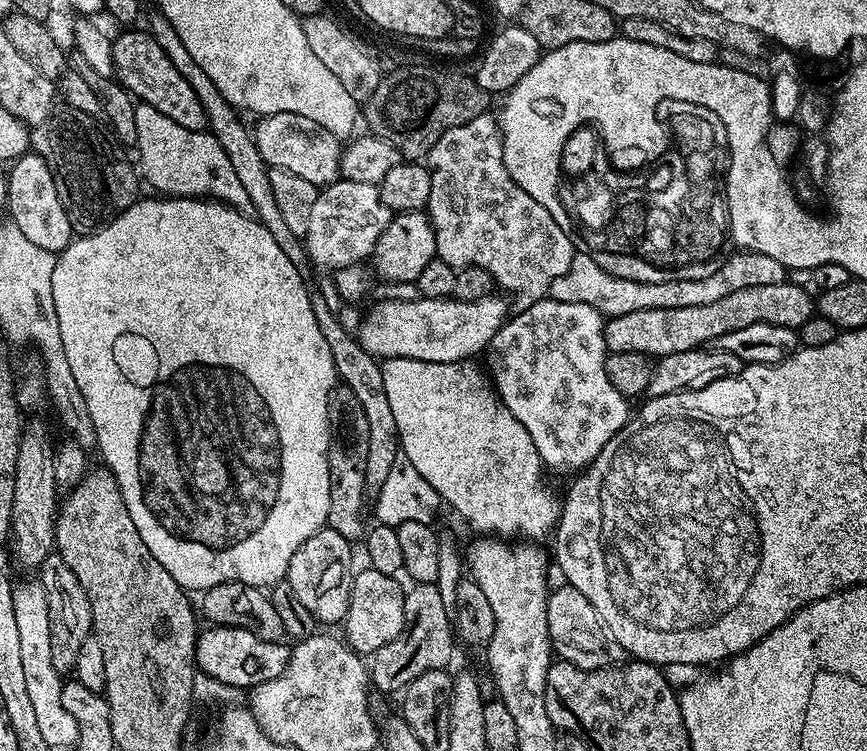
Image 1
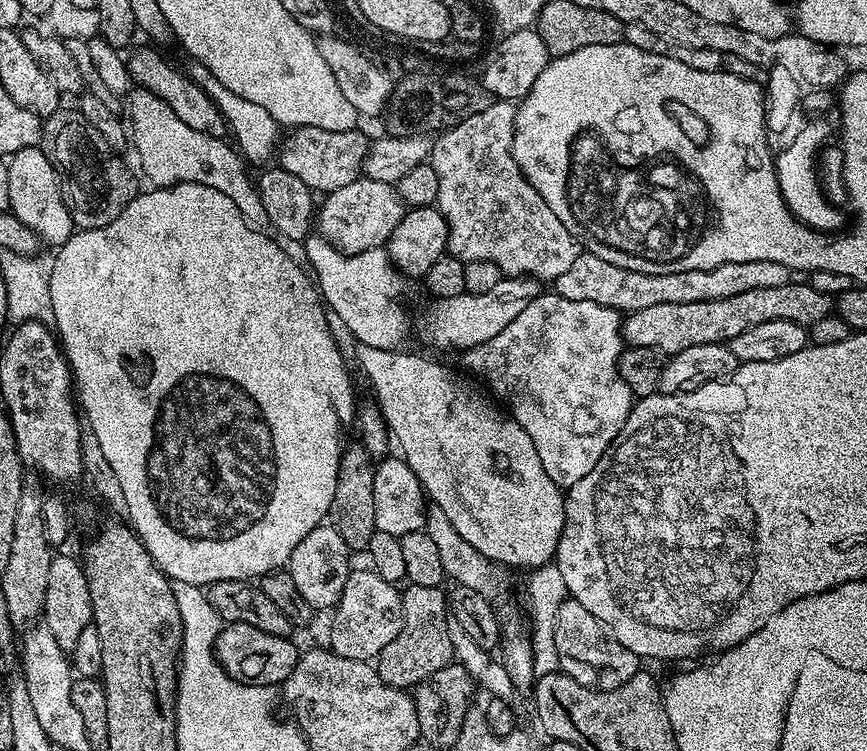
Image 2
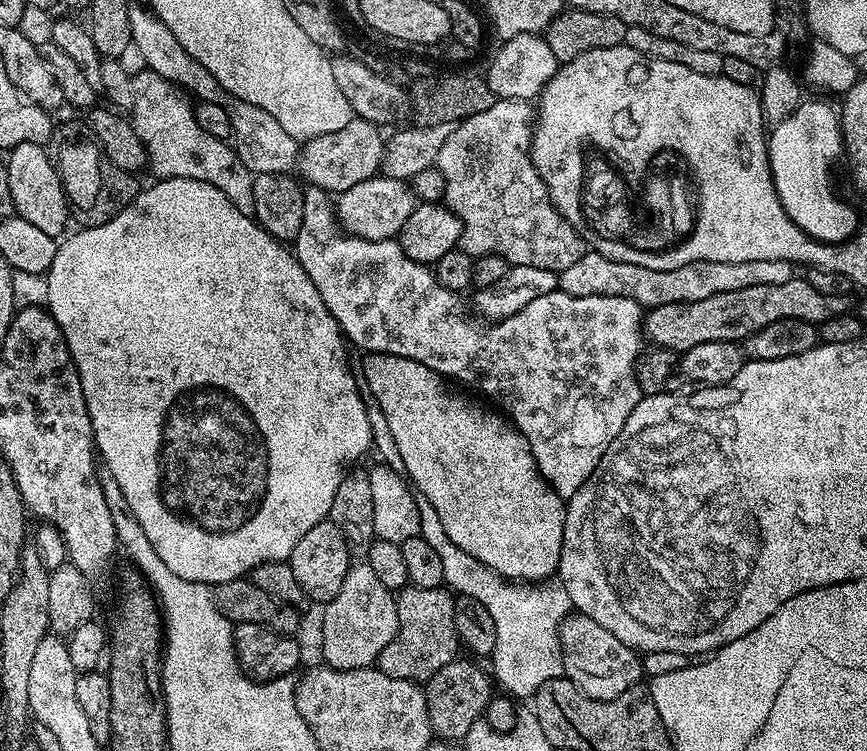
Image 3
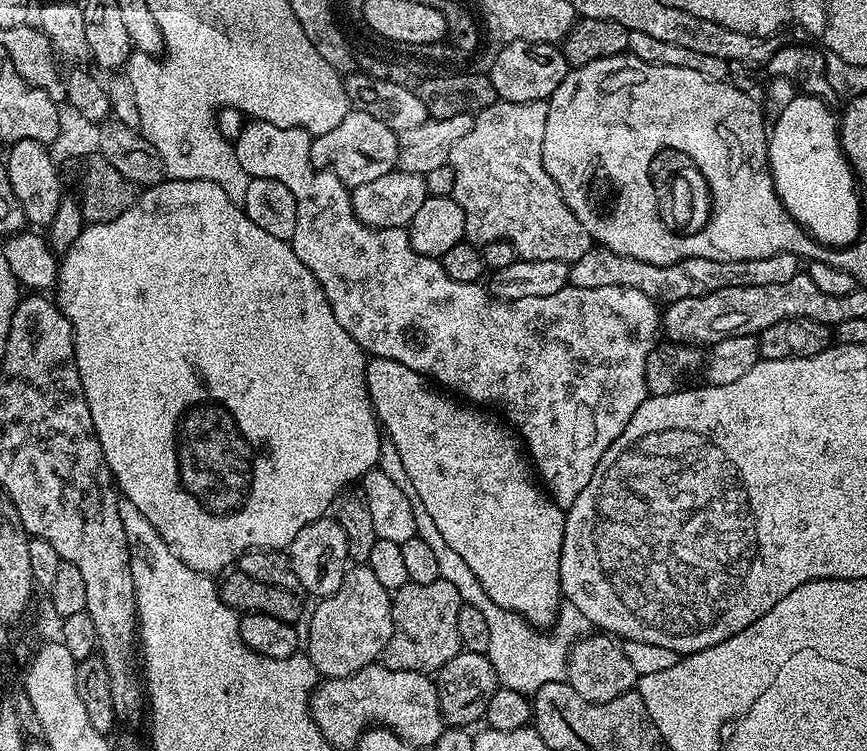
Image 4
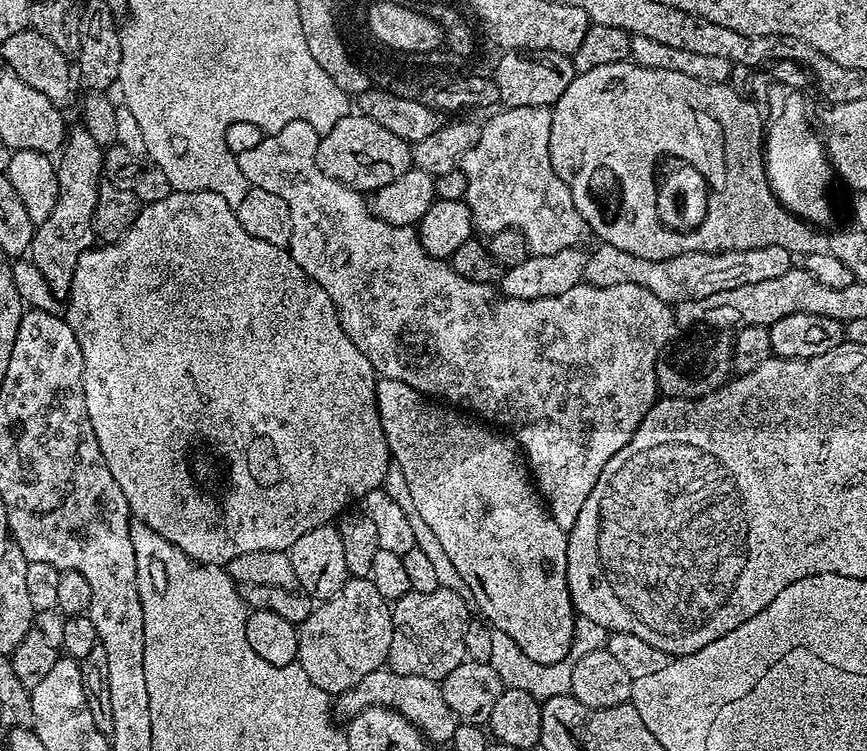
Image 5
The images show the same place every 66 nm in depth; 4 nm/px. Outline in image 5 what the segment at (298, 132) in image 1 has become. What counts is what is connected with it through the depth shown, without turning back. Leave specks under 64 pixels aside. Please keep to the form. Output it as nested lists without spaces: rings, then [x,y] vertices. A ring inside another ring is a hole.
[[[349,114],[334,126],[334,130],[323,133],[315,154],[316,165],[330,178],[341,180],[347,188],[354,188],[361,194],[375,193],[376,189],[394,182],[413,167],[412,148],[409,141],[398,138],[368,116]]]

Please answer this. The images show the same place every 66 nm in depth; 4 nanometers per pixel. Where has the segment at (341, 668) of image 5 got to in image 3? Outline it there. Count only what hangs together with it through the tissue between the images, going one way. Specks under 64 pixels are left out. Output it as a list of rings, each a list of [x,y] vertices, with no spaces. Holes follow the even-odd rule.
[[[356,562],[349,567],[342,590],[338,590],[323,608],[320,652],[324,655],[323,663],[329,668],[358,670],[373,667],[398,630],[398,606],[393,589],[382,586],[382,581],[367,562]]]

